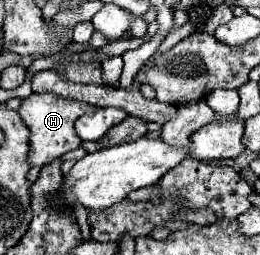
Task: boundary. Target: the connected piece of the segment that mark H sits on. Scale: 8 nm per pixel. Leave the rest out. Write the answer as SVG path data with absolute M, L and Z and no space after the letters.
M32 93L30 97L22 99L22 105L18 107L18 115L30 129L30 163L32 165L46 165L64 153L78 149L80 139L74 131L74 123L78 117L82 117L86 111L90 111L88 103L76 101L76 99L62 99L60 95L50 93Z

